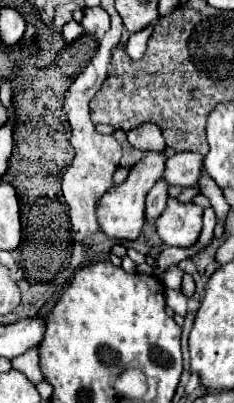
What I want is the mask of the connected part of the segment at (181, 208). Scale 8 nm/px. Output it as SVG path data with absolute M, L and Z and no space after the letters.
M168 198L166 210L156 220L160 240L166 246L192 246L202 230L202 212L194 202Z

